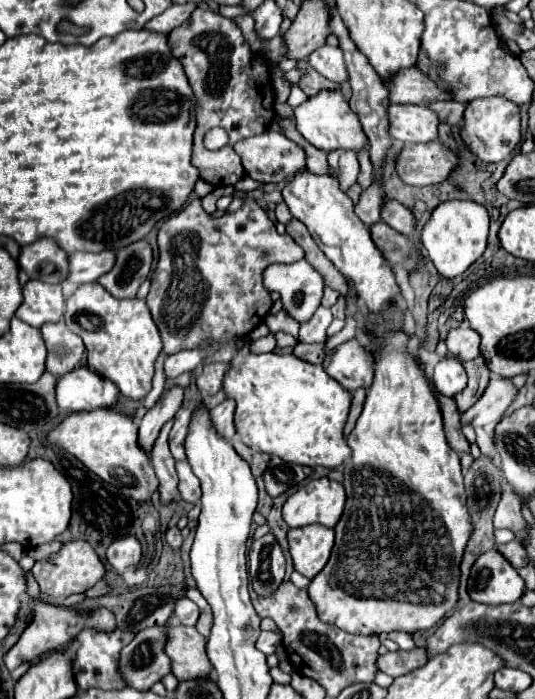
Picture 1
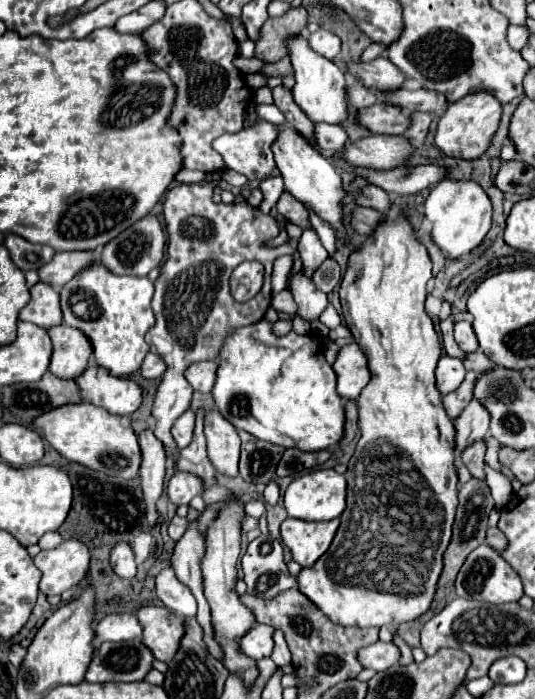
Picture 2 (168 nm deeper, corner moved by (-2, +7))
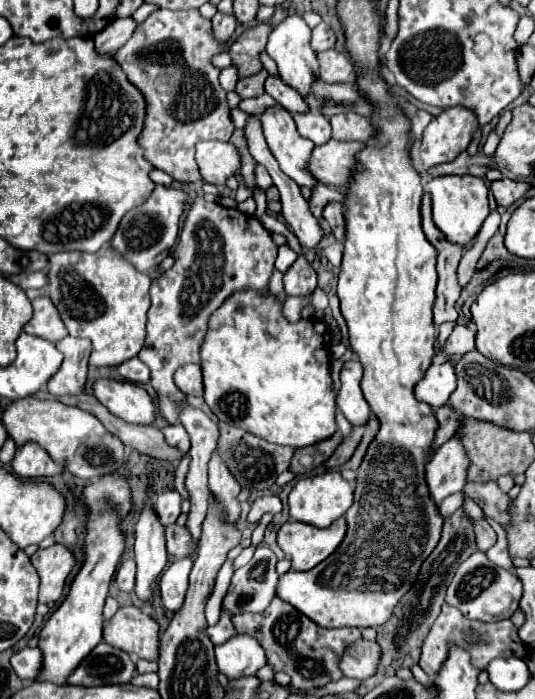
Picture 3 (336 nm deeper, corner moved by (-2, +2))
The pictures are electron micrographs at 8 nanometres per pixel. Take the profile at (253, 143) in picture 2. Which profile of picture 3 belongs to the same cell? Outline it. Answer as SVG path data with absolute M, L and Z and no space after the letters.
M202 141L196 145L196 163L204 181L222 185L240 167L240 155L230 143Z

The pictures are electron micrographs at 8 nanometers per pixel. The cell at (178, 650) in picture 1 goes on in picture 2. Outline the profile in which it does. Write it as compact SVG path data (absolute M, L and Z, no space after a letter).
M144 606L136 612L136 616L144 628L142 642L154 652L156 660L170 662L178 652L180 638L186 632L184 618L156 606Z

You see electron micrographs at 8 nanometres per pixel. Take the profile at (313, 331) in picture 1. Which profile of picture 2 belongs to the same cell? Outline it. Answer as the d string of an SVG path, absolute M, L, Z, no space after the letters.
M296 274L292 280L292 296L298 304L298 316L306 322L318 320L320 314L326 310L328 306L328 298L324 292L320 292L312 280L306 280L306 276Z

